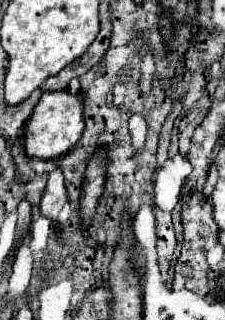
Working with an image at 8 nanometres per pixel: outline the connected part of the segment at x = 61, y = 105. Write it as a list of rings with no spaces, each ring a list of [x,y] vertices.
[[[45,91],[35,105],[25,133],[25,151],[29,157],[37,159],[57,159],[59,155],[69,153],[81,139],[85,129],[83,101],[69,91]]]

